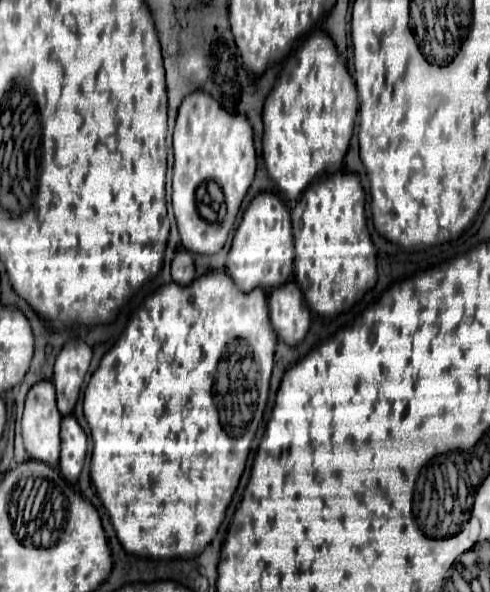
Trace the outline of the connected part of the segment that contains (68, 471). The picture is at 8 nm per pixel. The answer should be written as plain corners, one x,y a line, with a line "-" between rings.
68,415
62,419
62,453
60,453
60,473
62,477
76,487
84,459
86,459
86,433
78,425
78,421

